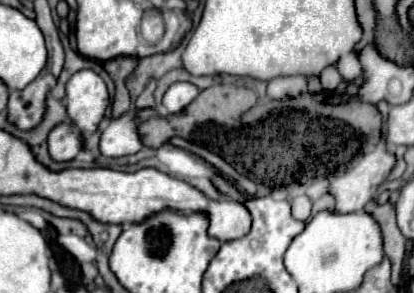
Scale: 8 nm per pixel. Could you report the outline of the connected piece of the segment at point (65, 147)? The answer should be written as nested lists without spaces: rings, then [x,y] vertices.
[[[65,123],[57,125],[49,133],[49,155],[53,161],[57,161],[57,163],[73,161],[79,151],[81,151],[79,135],[69,133],[69,127]]]

